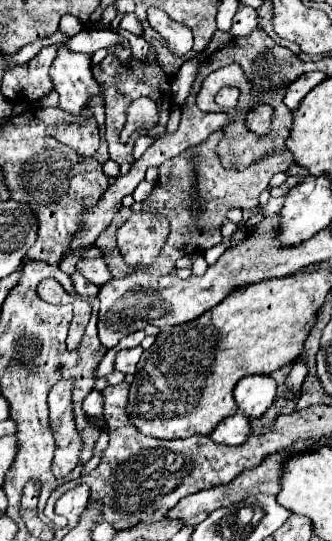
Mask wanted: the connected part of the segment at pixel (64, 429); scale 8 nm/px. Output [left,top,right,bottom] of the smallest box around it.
[49,380,81,479]

